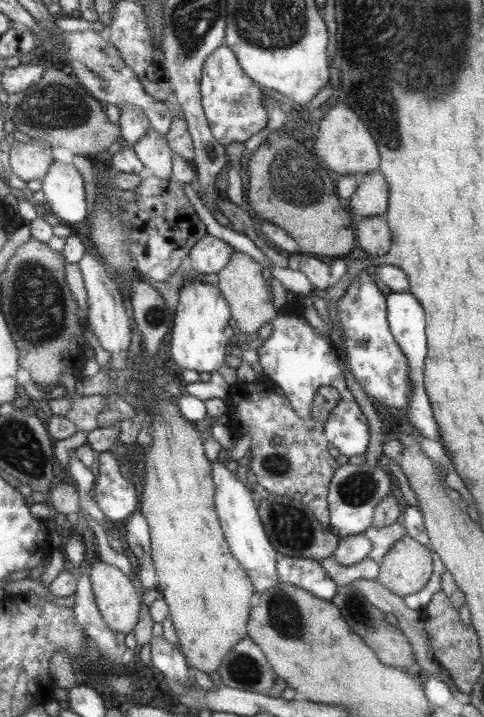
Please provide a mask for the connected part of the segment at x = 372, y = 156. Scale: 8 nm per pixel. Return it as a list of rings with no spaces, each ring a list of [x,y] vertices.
[[[344,104],[334,106],[319,123],[319,133],[314,145],[316,156],[330,171],[339,175],[361,175],[378,171],[381,166],[381,153],[377,141],[364,122]]]

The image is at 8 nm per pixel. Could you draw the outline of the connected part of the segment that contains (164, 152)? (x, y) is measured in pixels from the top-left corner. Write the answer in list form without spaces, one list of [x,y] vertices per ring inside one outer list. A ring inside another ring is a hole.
[[[154,128],[148,130],[144,138],[133,145],[136,155],[146,168],[150,168],[154,176],[168,179],[172,172],[172,150],[167,140],[162,138]]]

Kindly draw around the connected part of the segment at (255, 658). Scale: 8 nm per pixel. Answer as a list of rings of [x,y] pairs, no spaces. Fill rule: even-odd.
[[[246,637],[242,639],[242,642],[238,643],[238,646],[234,646],[234,650],[226,655],[226,660],[222,663],[222,666],[218,667],[217,673],[220,677],[221,684],[230,688],[268,694],[272,690],[278,674],[274,672],[272,664],[268,662],[268,659],[262,652],[263,650],[260,646],[251,638]]]

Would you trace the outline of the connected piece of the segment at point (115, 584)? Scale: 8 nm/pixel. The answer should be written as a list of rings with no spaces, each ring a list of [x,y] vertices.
[[[102,561],[93,564],[89,577],[93,583],[95,602],[100,614],[102,614],[102,618],[104,618],[104,622],[115,633],[124,632],[124,634],[130,634],[130,632],[133,632],[133,628],[137,626],[138,618],[141,618],[141,614],[138,614],[140,604],[145,604],[145,602],[140,602],[140,594],[136,592],[134,584],[118,570],[118,567]]]

